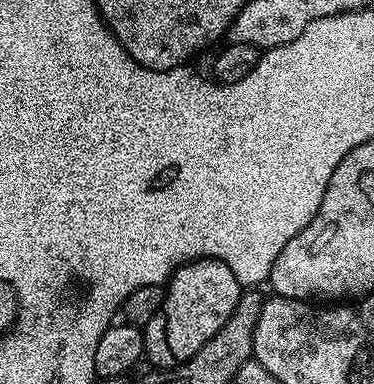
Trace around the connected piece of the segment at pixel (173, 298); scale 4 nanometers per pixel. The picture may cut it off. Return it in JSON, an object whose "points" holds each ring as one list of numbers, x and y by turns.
{"points":[[194,259,177,268,165,287,161,309,142,328,145,359,152,368,179,368,237,309,241,288,233,269,216,259]]}

